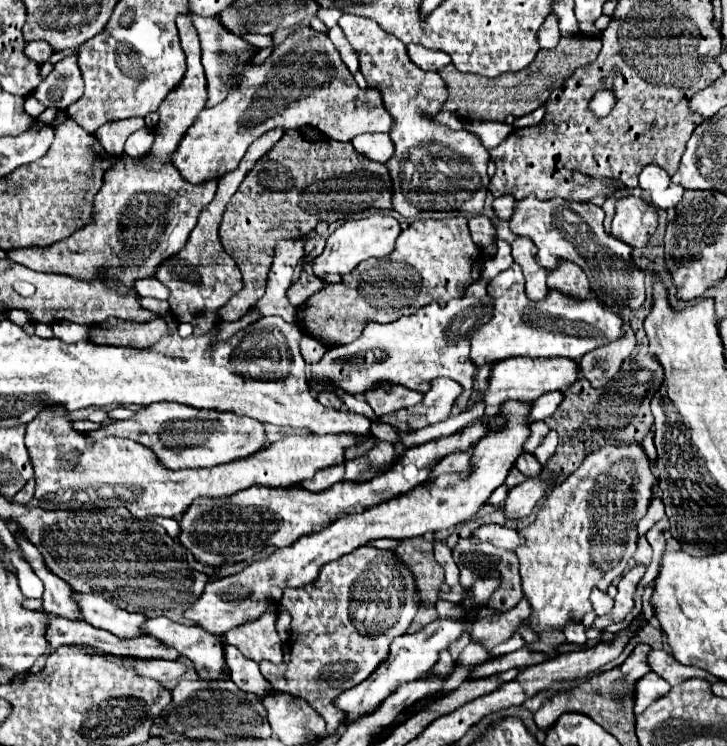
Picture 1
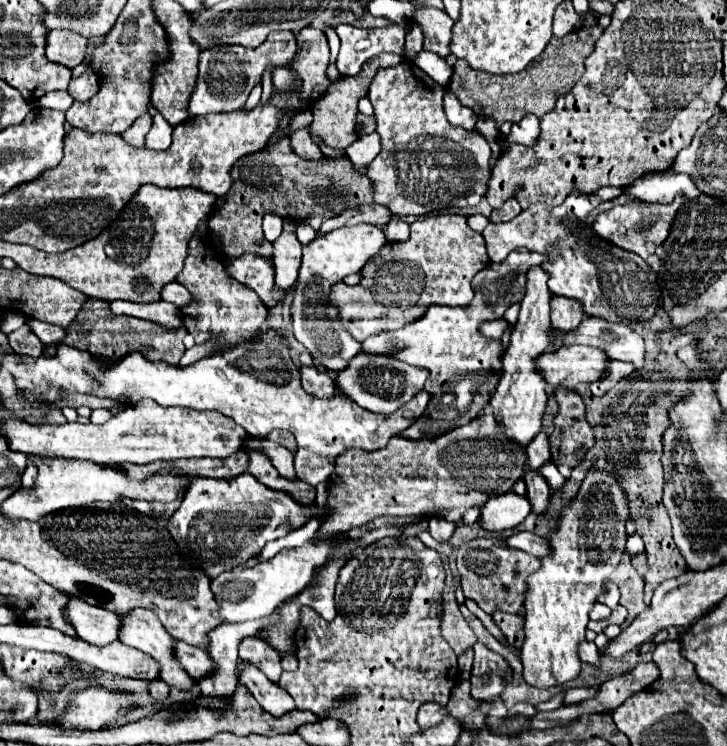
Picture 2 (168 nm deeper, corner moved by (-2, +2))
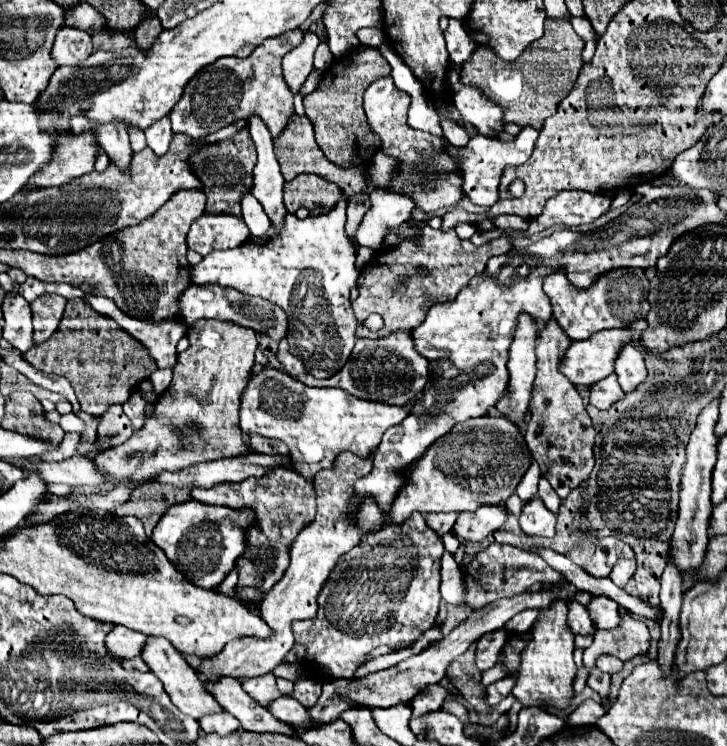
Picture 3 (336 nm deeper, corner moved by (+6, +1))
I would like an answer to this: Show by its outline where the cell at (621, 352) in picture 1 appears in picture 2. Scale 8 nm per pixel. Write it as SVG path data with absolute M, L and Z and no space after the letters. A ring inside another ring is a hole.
M610 359L606 373L604 373L598 381L590 383L590 391L592 391L594 395L598 395L598 397L600 397L600 395L608 393L608 391L610 391L610 389L620 381L620 379L628 377L632 371L634 371L634 363L626 363L626 361Z

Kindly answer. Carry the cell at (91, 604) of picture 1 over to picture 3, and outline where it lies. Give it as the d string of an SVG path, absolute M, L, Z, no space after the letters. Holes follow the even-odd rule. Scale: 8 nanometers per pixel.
M150 636L148 642L146 642L146 648L142 650L142 658L144 658L144 662L150 666L150 672L156 674L156 676L162 680L164 690L168 692L172 704L174 704L182 714L188 714L188 716L200 720L200 718L206 716L206 714L220 714L220 712L224 712L222 706L216 702L216 698L206 690L202 678L188 666L188 662L182 658L182 654L180 654L168 640Z

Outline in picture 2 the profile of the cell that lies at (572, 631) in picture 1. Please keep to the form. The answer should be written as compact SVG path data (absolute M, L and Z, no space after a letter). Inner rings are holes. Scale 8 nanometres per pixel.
M588 639L580 641L580 645L578 645L578 655L580 655L580 659L582 659L584 663L592 663L592 665L598 665L598 663L600 663L598 647L596 647L592 641L588 641Z

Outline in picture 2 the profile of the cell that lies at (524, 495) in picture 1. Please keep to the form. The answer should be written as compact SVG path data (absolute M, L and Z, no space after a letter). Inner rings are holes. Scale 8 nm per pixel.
M514 491L492 495L482 507L482 527L488 531L502 531L520 525L530 513L530 501L526 495Z

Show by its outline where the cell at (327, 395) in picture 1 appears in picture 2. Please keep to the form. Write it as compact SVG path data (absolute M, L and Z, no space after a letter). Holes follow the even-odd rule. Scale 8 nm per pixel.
M304 365L300 367L302 373L302 385L306 387L306 391L310 391L310 395L318 397L318 399L332 399L336 395L336 387L334 381L328 377L326 371L316 369L314 365Z

